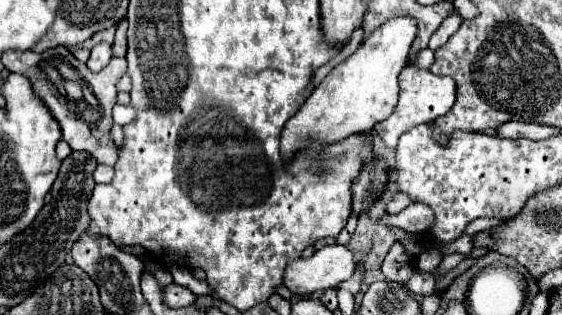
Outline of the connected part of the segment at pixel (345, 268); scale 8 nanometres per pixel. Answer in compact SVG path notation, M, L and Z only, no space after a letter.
M324 245L310 259L296 259L286 267L284 283L300 297L314 297L352 277L356 257L346 245Z

